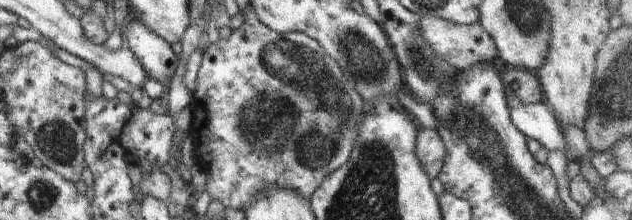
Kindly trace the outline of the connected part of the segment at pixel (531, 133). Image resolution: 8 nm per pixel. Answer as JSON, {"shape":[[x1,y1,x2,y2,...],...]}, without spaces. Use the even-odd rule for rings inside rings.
{"shape":[[506,93,506,98,511,121,527,139,535,139,549,152,564,153,567,149,564,133,546,100,536,104,524,104,515,94,507,96]]}

